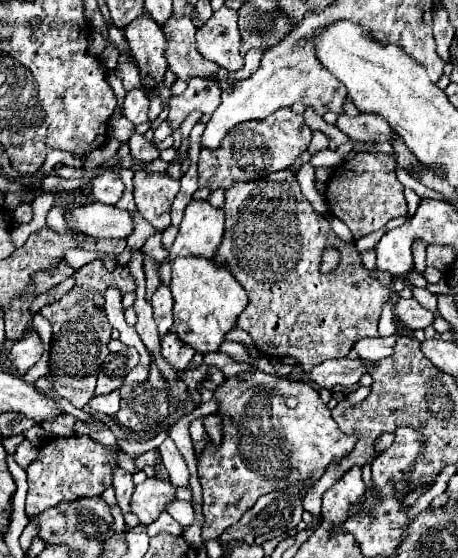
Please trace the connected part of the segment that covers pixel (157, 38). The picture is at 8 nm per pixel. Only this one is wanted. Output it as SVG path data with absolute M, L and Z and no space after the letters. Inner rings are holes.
M141 16L125 28L125 40L129 42L129 52L135 58L135 64L141 74L145 92L163 82L167 70L165 60L165 34L151 16Z

